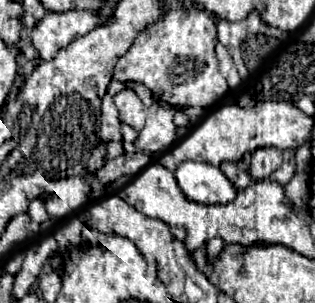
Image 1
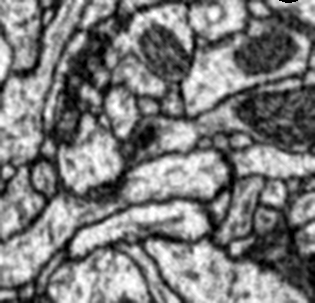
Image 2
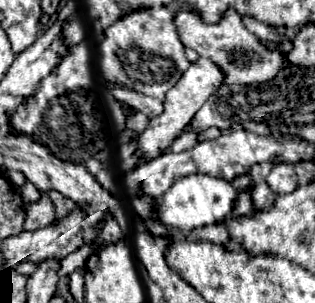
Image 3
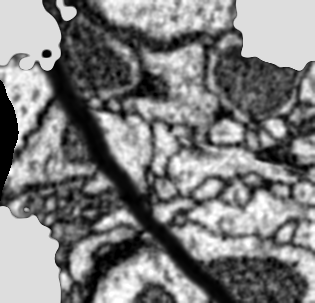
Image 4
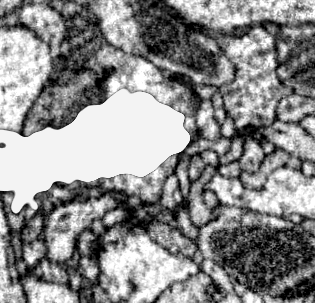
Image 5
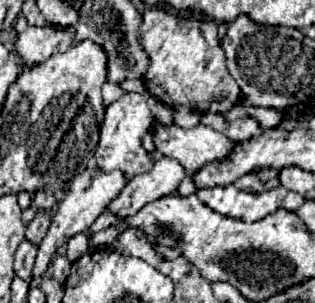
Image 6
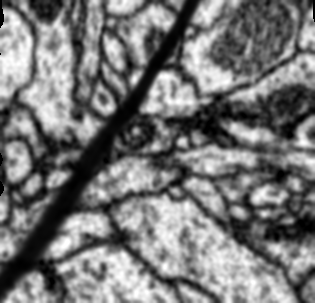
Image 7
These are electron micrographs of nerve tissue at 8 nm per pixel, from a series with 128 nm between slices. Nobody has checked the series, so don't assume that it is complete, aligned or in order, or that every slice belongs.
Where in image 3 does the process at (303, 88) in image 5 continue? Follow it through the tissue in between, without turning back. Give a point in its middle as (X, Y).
(245, 59)

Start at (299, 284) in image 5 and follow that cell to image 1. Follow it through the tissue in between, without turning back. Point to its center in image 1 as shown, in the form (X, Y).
(262, 214)

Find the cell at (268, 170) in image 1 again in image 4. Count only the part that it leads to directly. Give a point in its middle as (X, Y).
(307, 193)

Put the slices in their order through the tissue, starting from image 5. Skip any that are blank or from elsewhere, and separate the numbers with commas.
5, 4, 6, 1, 3, 2, 7

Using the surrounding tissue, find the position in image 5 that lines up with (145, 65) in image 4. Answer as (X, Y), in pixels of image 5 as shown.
(203, 38)

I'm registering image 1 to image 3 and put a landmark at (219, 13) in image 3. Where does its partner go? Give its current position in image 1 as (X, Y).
(241, 5)

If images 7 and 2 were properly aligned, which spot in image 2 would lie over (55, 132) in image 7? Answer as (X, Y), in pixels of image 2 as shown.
(38, 111)

